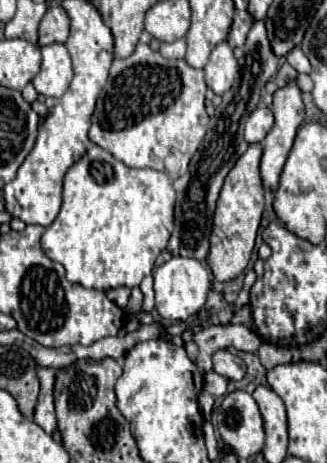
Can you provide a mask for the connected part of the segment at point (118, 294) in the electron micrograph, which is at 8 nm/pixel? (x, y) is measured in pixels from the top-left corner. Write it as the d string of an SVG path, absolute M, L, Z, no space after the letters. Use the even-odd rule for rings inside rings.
M117 287L117 289L109 289L109 291L107 291L107 297L109 297L115 305L119 305L121 309L127 307L129 295L131 295L131 289L129 289L129 287Z

